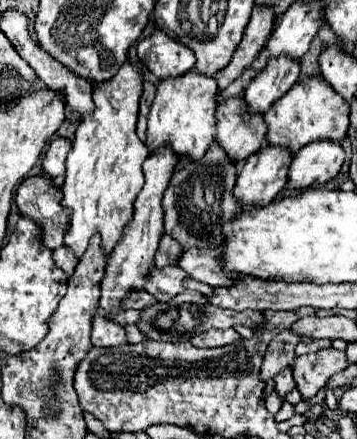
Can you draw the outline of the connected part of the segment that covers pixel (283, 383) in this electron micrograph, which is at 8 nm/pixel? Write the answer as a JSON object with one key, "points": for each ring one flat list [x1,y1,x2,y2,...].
{"points":[[290,366,284,368,282,372,278,372,278,376,274,378,274,382,276,382,276,390,280,392,280,396,286,396,288,392,292,392,296,388,296,382,292,378,292,368]]}

